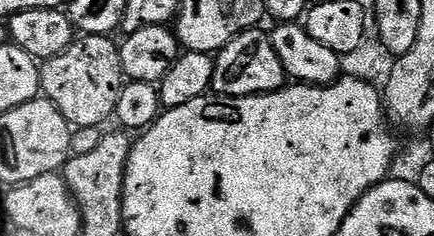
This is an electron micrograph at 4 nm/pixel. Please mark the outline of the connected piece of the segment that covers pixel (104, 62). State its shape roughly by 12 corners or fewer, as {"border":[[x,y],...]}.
{"border":[[74,41],[41,66],[70,127],[104,127],[123,85],[118,43]]}

